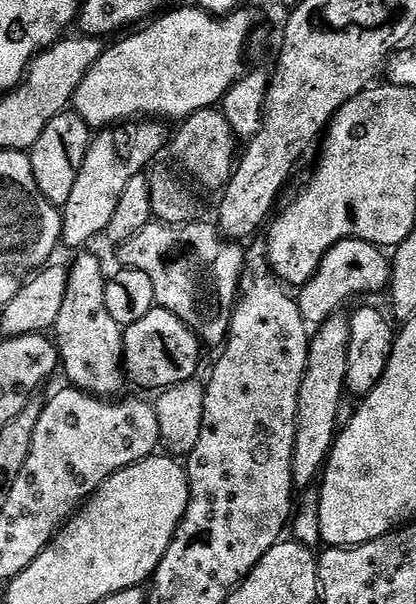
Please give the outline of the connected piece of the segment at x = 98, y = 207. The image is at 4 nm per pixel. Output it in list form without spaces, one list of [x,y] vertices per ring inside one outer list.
[[[159,121],[120,123],[100,130],[92,138],[91,147],[81,165],[81,173],[77,173],[73,193],[61,208],[64,248],[86,248],[83,247],[86,243],[93,242],[98,235],[100,238],[106,232],[109,221],[117,210],[117,201],[121,201],[121,193],[125,193],[125,185],[129,185],[133,177],[144,174],[156,162],[154,159],[168,146],[169,131],[167,135],[162,126],[166,127]]]

